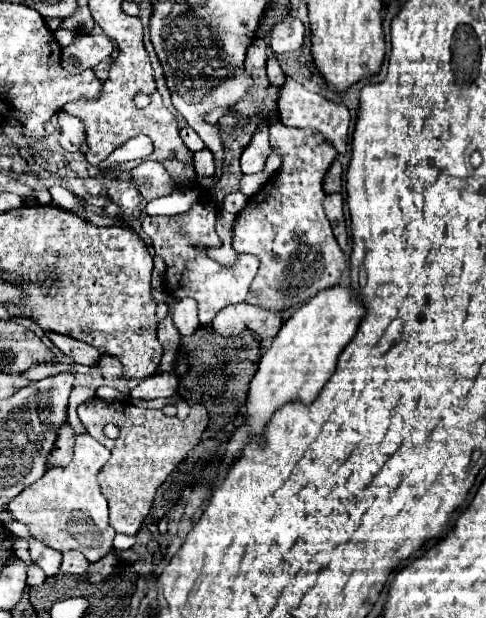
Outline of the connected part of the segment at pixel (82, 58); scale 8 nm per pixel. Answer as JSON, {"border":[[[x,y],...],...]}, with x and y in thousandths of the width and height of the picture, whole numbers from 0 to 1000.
{"border":[[[160,55],[152,71],[128,81],[128,110],[144,120],[165,120],[210,100],[235,84],[230,65],[214,55]]]}

